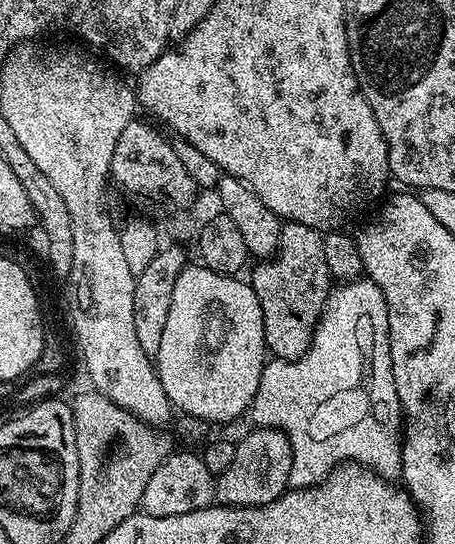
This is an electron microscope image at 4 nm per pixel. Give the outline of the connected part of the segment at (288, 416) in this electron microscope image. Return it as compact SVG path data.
M366 279L342 283L333 288L330 297L326 300L326 310L322 312L322 320L314 330L314 341L310 350L298 361L267 360L264 371L260 375L260 387L248 406L248 417L254 423L265 423L270 427L281 429L290 439L292 455L292 471L290 472L290 489L309 489L318 485L323 477L336 465L349 460L370 466L376 473L381 473L387 479L399 476L402 467L402 442L404 440L404 414L402 404L396 395L396 383L392 379L392 359L390 358L390 329L366 329Z

